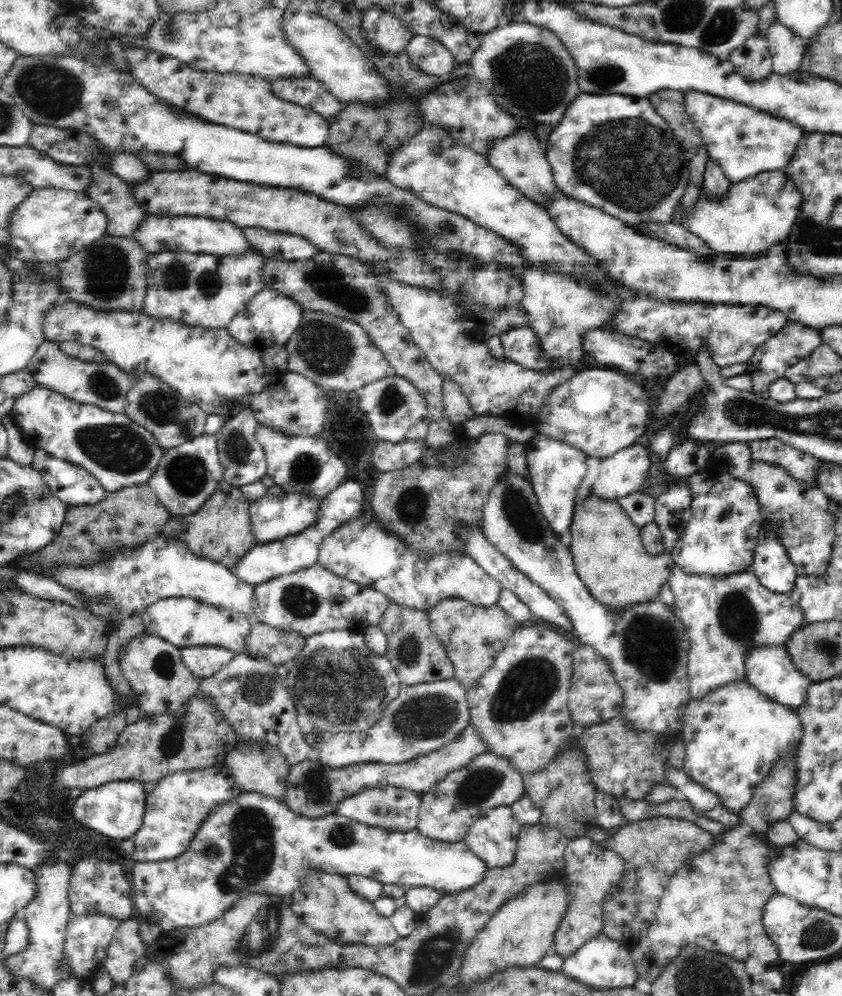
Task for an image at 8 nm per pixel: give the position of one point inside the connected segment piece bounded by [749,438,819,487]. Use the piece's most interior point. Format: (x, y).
(800, 465)

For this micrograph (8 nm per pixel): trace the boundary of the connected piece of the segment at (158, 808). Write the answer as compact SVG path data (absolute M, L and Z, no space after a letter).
M225 764L202 770L183 770L163 777L155 783L152 792L144 798L144 816L140 828L133 836L131 857L135 862L154 865L172 862L187 850L192 836L206 814L220 802L232 801L239 796L241 788L236 784Z

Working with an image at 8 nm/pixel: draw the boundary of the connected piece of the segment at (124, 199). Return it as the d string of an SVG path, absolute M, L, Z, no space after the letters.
M94 164L91 168L92 184L86 194L96 201L104 214L107 214L107 234L135 240L135 232L139 229L145 214L132 196L132 191L120 177L110 173L108 169Z

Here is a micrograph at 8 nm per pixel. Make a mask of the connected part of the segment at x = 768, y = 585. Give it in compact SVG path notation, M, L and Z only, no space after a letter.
M771 532L762 535L757 544L750 571L765 589L782 595L790 596L798 578L788 553L784 552L777 536Z

